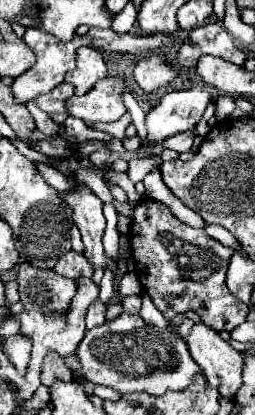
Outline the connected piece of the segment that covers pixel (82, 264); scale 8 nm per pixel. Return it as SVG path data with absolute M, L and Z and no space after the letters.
M68 251L66 255L62 255L54 267L54 271L62 277L68 277L68 279L78 279L78 277L92 277L94 269L92 265L86 261L84 255L76 253L76 251Z

